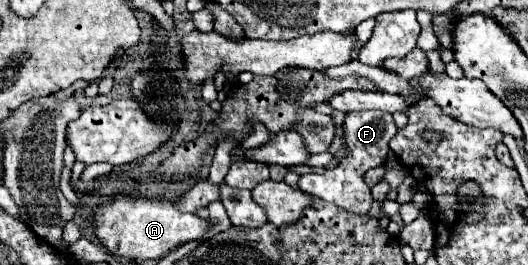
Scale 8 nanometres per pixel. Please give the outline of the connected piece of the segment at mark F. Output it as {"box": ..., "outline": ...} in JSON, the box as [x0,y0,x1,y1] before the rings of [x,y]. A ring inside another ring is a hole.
{"box":[300,111,398,215],"outline":[[[360,111],[360,113],[348,113],[344,119],[344,135],[346,135],[346,147],[350,149],[350,155],[340,161],[338,167],[332,171],[326,171],[322,175],[308,173],[300,177],[300,189],[306,193],[312,193],[314,197],[320,197],[328,203],[334,203],[350,213],[364,215],[368,213],[372,205],[372,193],[370,187],[364,183],[364,173],[372,167],[386,163],[388,153],[388,141],[398,133],[392,115],[384,111]]]}

